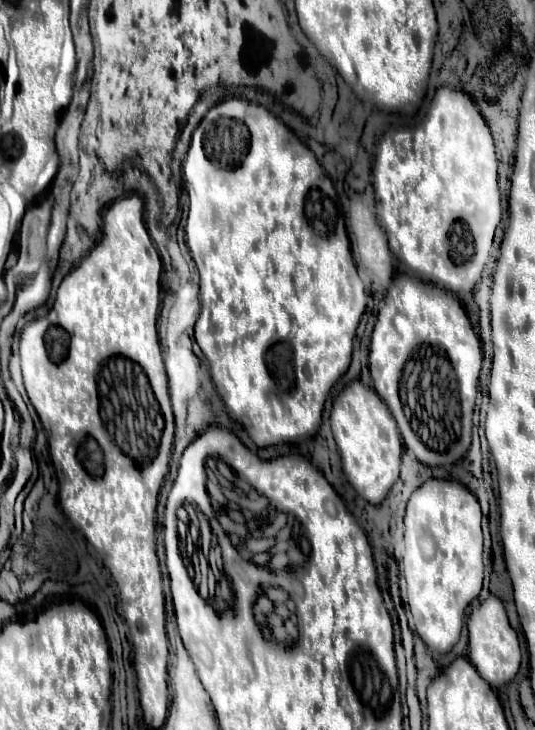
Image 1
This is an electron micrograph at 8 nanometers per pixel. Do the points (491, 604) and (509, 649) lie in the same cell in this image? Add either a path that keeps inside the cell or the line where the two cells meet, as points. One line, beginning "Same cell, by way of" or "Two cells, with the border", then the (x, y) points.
Same cell, by way of (499, 646)

